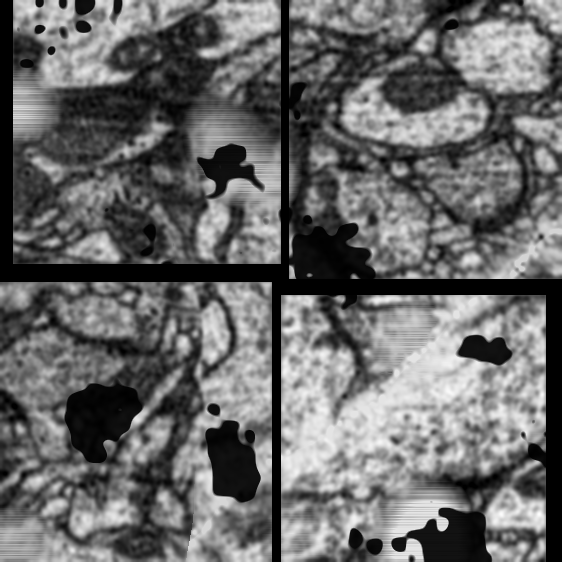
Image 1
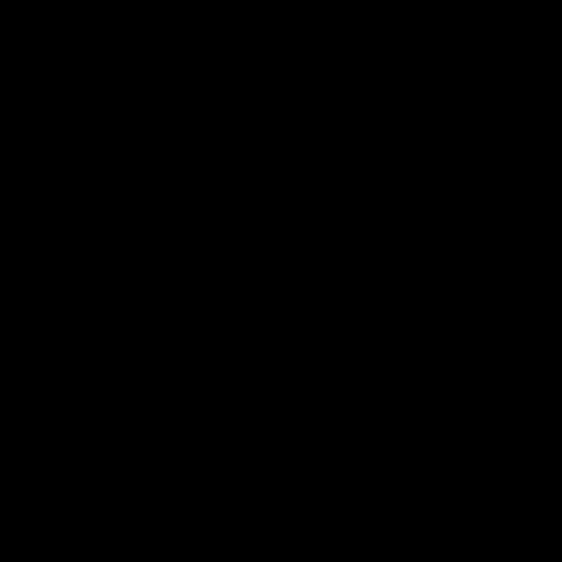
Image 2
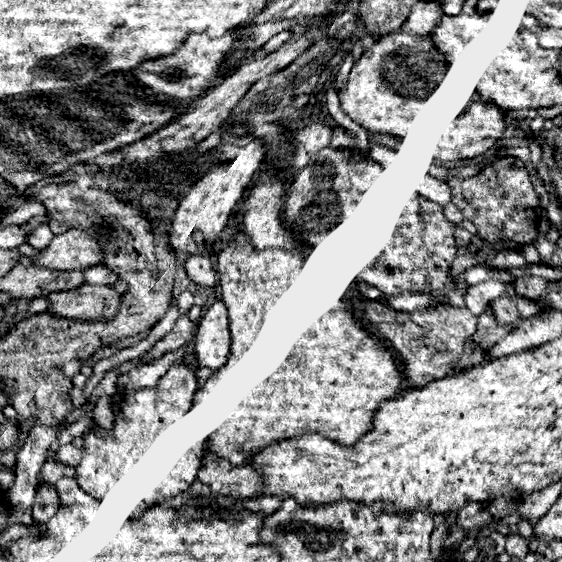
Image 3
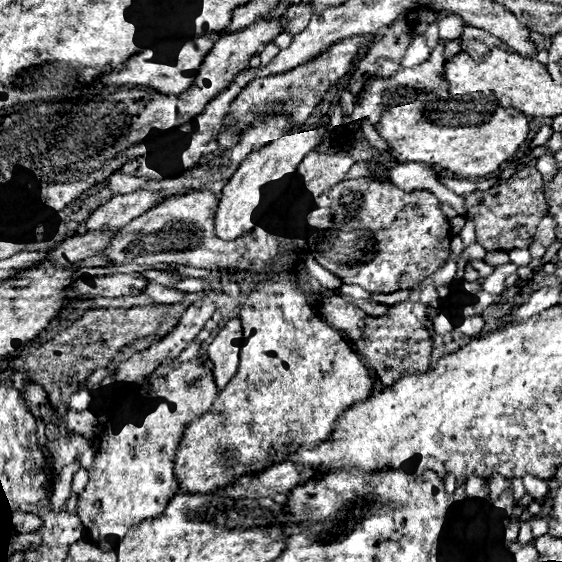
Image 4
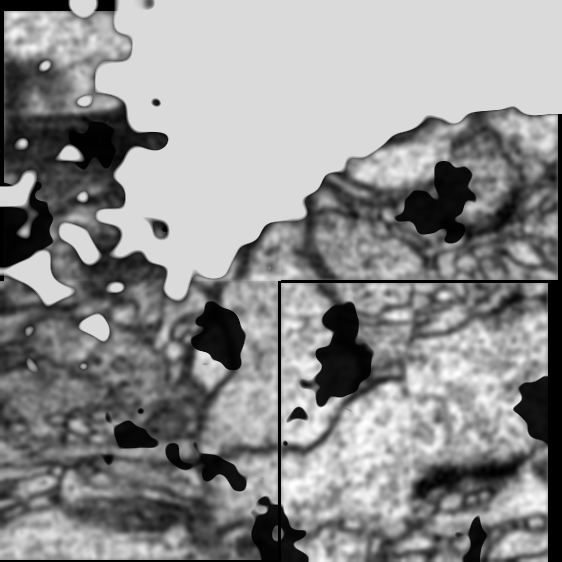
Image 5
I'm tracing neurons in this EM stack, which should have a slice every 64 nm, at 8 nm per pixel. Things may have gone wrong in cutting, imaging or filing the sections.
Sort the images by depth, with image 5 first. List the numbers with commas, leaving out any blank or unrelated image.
5, 1, 3, 4

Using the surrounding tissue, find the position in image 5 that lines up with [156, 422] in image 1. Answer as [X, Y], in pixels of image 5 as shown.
[162, 417]

